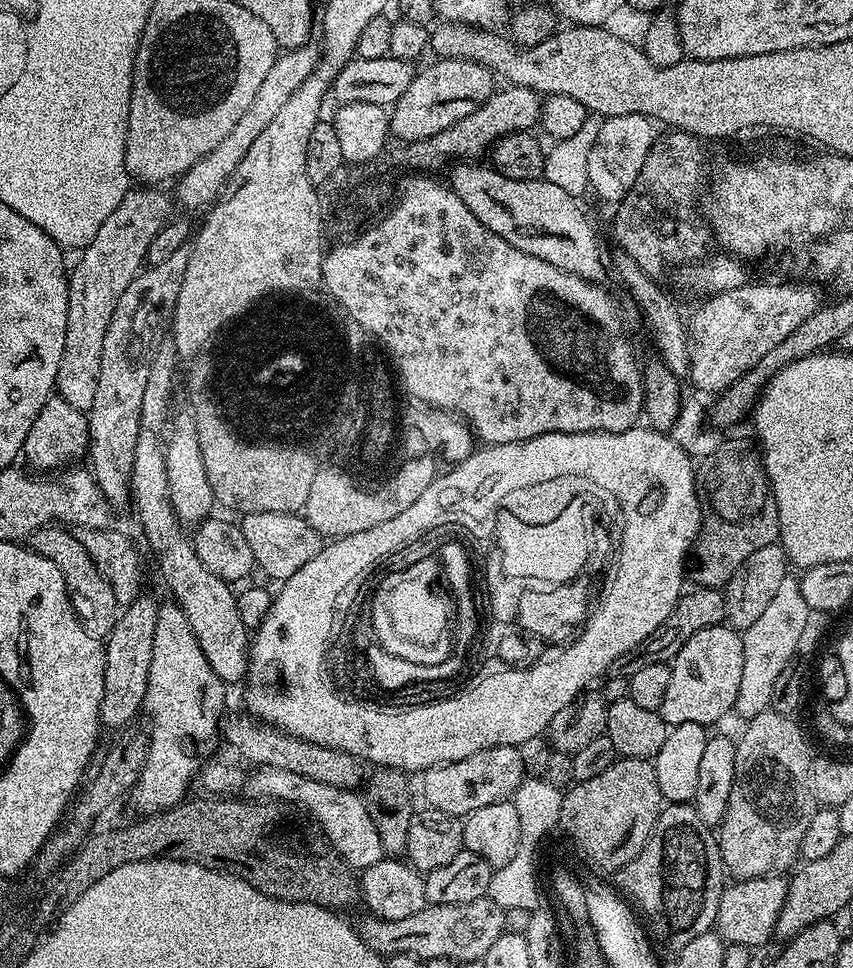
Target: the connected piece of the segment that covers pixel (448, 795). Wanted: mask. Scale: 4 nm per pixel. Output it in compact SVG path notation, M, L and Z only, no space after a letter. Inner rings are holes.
M503 744L478 750L478 754L470 754L470 758L462 758L458 762L428 769L422 776L424 804L429 809L463 818L478 810L478 806L490 806L499 800L509 799L516 787L526 779L524 756L520 752L523 751L517 745Z

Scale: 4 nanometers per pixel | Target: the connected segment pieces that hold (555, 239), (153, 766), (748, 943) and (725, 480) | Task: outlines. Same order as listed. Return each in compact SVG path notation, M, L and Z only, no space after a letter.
M468 162L451 165L450 187L486 230L494 230L494 234L510 242L510 246L518 246L518 250L534 254L534 258L542 258L550 262L550 266L558 266L558 270L574 272L583 280L603 281L606 260L600 257L596 232L587 214L580 209L581 201L577 197L543 178L515 180L506 178L491 166L471 168L470 165Z
M166 602L160 604L158 610L158 622L154 626L154 650L150 653L150 672L146 678L146 692L144 694L144 705L142 707L143 715L148 715L148 720L152 723L152 728L147 729L148 733L148 761L142 766L142 770L138 774L135 784L132 786L130 793L130 801L137 808L139 815L154 816L158 812L164 812L167 808L174 807L175 804L181 803L189 795L188 787L201 775L202 769L213 759L212 751L216 748L216 735L218 737L222 732L222 721L220 715L224 712L224 699L227 698L226 681L218 678L218 674L214 674L214 670L210 666L210 662L206 662L206 654L202 654L202 646L198 646L198 638L194 634L194 630L190 626L190 622L186 618L186 614L174 602Z
M783 875L755 876L749 880L729 883L720 895L714 930L725 944L737 944L753 950L772 938L778 914L788 897L788 880Z
M725 439L718 446L718 450L714 450L714 454L703 457L696 468L696 494L700 497L702 515L700 535L690 560L690 580L693 585L701 588L723 589L728 579L738 570L738 566L742 566L742 562L746 562L746 558L750 558L754 550L762 550L762 546L777 543L780 535L776 499L771 488L768 487L764 462L757 445L749 440Z

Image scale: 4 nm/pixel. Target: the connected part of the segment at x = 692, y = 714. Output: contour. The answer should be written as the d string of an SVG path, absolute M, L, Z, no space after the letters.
M727 623L706 626L706 630L698 630L698 634L686 638L686 646L682 646L682 650L678 650L678 654L670 662L670 686L666 689L666 698L662 698L659 710L661 718L669 726L682 722L698 722L705 726L718 723L735 706L735 698L742 681L742 658L742 635Z

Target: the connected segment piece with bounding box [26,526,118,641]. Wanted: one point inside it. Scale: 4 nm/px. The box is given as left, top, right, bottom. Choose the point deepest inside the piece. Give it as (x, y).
(93, 601)

